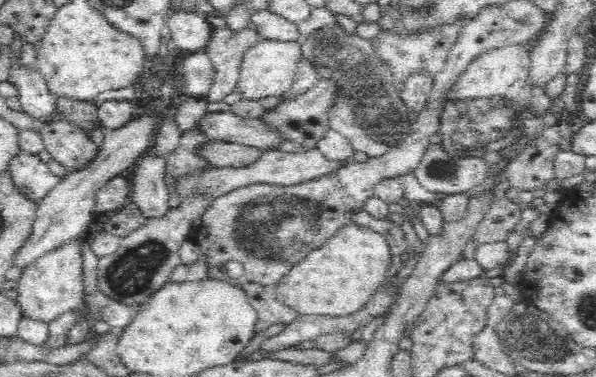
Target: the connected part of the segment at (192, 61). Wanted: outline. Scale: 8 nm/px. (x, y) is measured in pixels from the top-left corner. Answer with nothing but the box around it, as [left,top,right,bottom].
[178,51,214,97]

